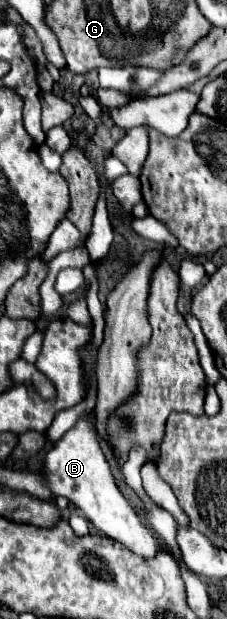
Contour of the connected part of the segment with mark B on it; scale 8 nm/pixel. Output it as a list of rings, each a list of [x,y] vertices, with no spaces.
[[[94,410],[84,412],[74,428],[70,428],[44,456],[44,468],[42,478],[46,488],[52,492],[52,496],[66,496],[70,502],[74,502],[86,518],[102,530],[102,534],[112,536],[114,540],[126,544],[130,550],[142,556],[154,556],[158,548],[164,548],[162,540],[158,540],[132,512],[128,502],[124,500],[122,492],[116,486],[114,472],[106,460],[106,454],[100,446],[98,432],[96,432],[96,416]]]

